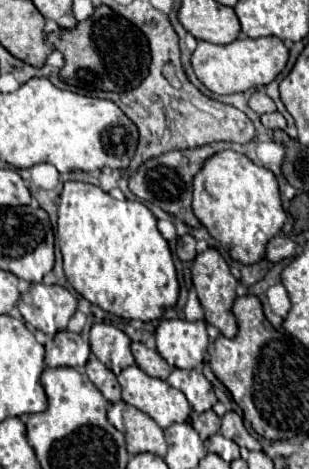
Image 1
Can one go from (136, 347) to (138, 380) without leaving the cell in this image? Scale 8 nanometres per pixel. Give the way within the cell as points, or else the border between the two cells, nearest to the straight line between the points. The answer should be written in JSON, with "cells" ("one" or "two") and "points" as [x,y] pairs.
{"cells":"two","points":[[134,365],[137,365],[141,370],[143,370],[143,372],[145,372],[145,374],[148,374],[153,378],[159,378],[159,380],[166,380]]}

